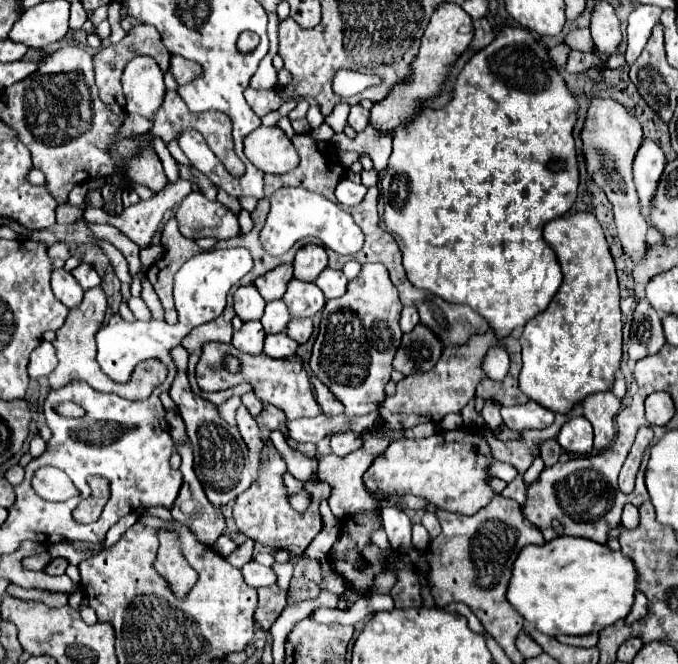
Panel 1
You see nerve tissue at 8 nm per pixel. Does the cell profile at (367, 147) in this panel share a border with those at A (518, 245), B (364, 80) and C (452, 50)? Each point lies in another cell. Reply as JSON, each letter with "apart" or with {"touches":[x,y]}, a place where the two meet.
{"A":{"touches":[390,154]},"B":"apart","C":{"touches":[380,130]}}

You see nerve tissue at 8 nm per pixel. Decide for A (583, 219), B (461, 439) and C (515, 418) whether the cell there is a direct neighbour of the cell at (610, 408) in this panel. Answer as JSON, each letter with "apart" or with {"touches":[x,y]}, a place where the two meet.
{"A":{"touches":[594,393]},"B":"apart","C":"apart"}

